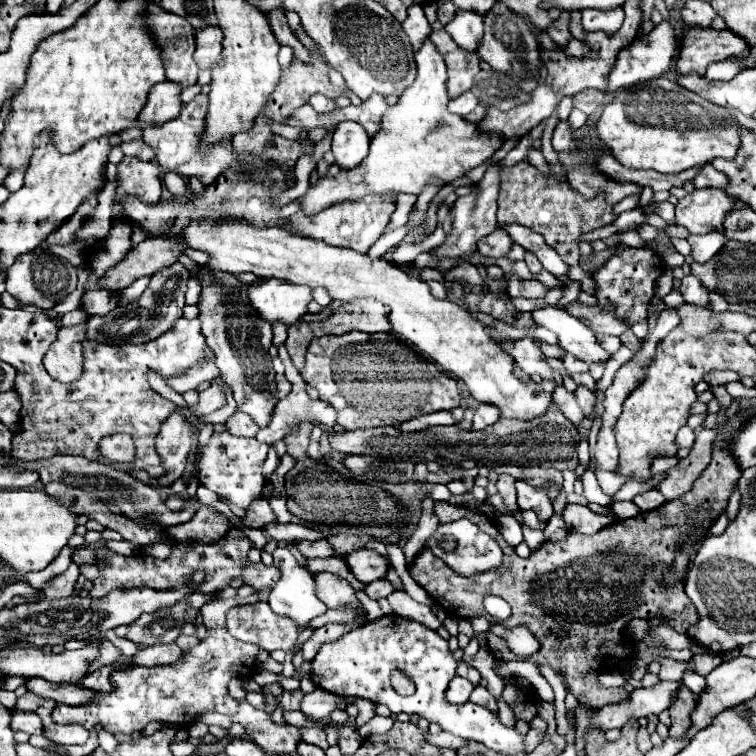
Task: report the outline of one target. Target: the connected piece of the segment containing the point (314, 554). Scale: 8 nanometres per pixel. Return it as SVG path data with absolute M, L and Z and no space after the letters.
M303 540L303 542L297 542L297 546L305 558L331 558L331 556L335 556L335 550L327 540L317 540L317 542Z

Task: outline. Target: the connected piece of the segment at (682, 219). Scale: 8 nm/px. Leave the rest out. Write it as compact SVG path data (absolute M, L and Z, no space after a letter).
M721 188L693 190L685 198L679 200L675 208L677 224L685 226L691 235L703 234L712 230L723 231L725 214L737 202L725 194Z

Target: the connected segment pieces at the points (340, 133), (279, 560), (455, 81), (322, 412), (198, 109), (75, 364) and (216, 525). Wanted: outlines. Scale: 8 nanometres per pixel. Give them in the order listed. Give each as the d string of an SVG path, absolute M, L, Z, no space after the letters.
M339 122L333 132L335 162L343 168L355 168L369 152L371 138L355 122Z
M277 548L273 558L273 564L281 570L281 578L269 594L271 610L279 616L297 620L299 626L325 612L325 604L315 596L313 576L295 560L289 548Z
M435 30L429 40L439 48L445 64L447 64L447 94L455 98L467 92L479 72L479 56L475 52L459 48L445 30Z
M279 346L279 358L281 358L281 362L285 364L285 376L287 376L287 380L293 384L293 390L289 392L287 398L283 398L283 400L275 406L275 414L273 414L273 418L271 418L271 424L269 424L267 428L263 428L263 430L257 434L257 438L259 438L261 442L275 444L277 440L281 440L281 438L285 438L287 434L295 432L295 428L297 428L299 424L303 424L303 422L323 424L323 426L333 428L333 426L337 424L337 412L333 410L333 406L331 406L329 402L325 402L325 400L311 400L311 398L305 394L305 390L303 390L305 382L303 382L303 378L301 378L301 372L291 364L291 358L289 358L285 346Z
M199 94L191 104L183 104L181 114L161 126L147 126L143 128L143 140L147 142L147 146L151 146L155 152L163 150L163 160L157 160L159 166L163 166L165 170L183 174L185 180L189 180L191 176L195 176L197 180L201 180L201 184L213 184L225 170L231 168L231 140L227 140L227 144L219 144L219 148L211 148L211 152L199 152L199 132L203 132L203 116L207 114L207 96Z
M69 326L61 328L55 344L47 350L43 364L45 370L59 382L73 382L79 378L83 366L83 342L87 326Z
M199 506L197 514L179 526L167 528L167 536L179 540L179 542L217 542L221 540L229 530L229 520L215 512L211 506Z

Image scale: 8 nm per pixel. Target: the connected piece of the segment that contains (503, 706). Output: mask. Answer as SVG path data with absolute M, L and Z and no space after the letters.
M499 700L497 704L499 704L499 720L509 728L515 728L515 716L513 716L513 710L507 706L507 702Z

